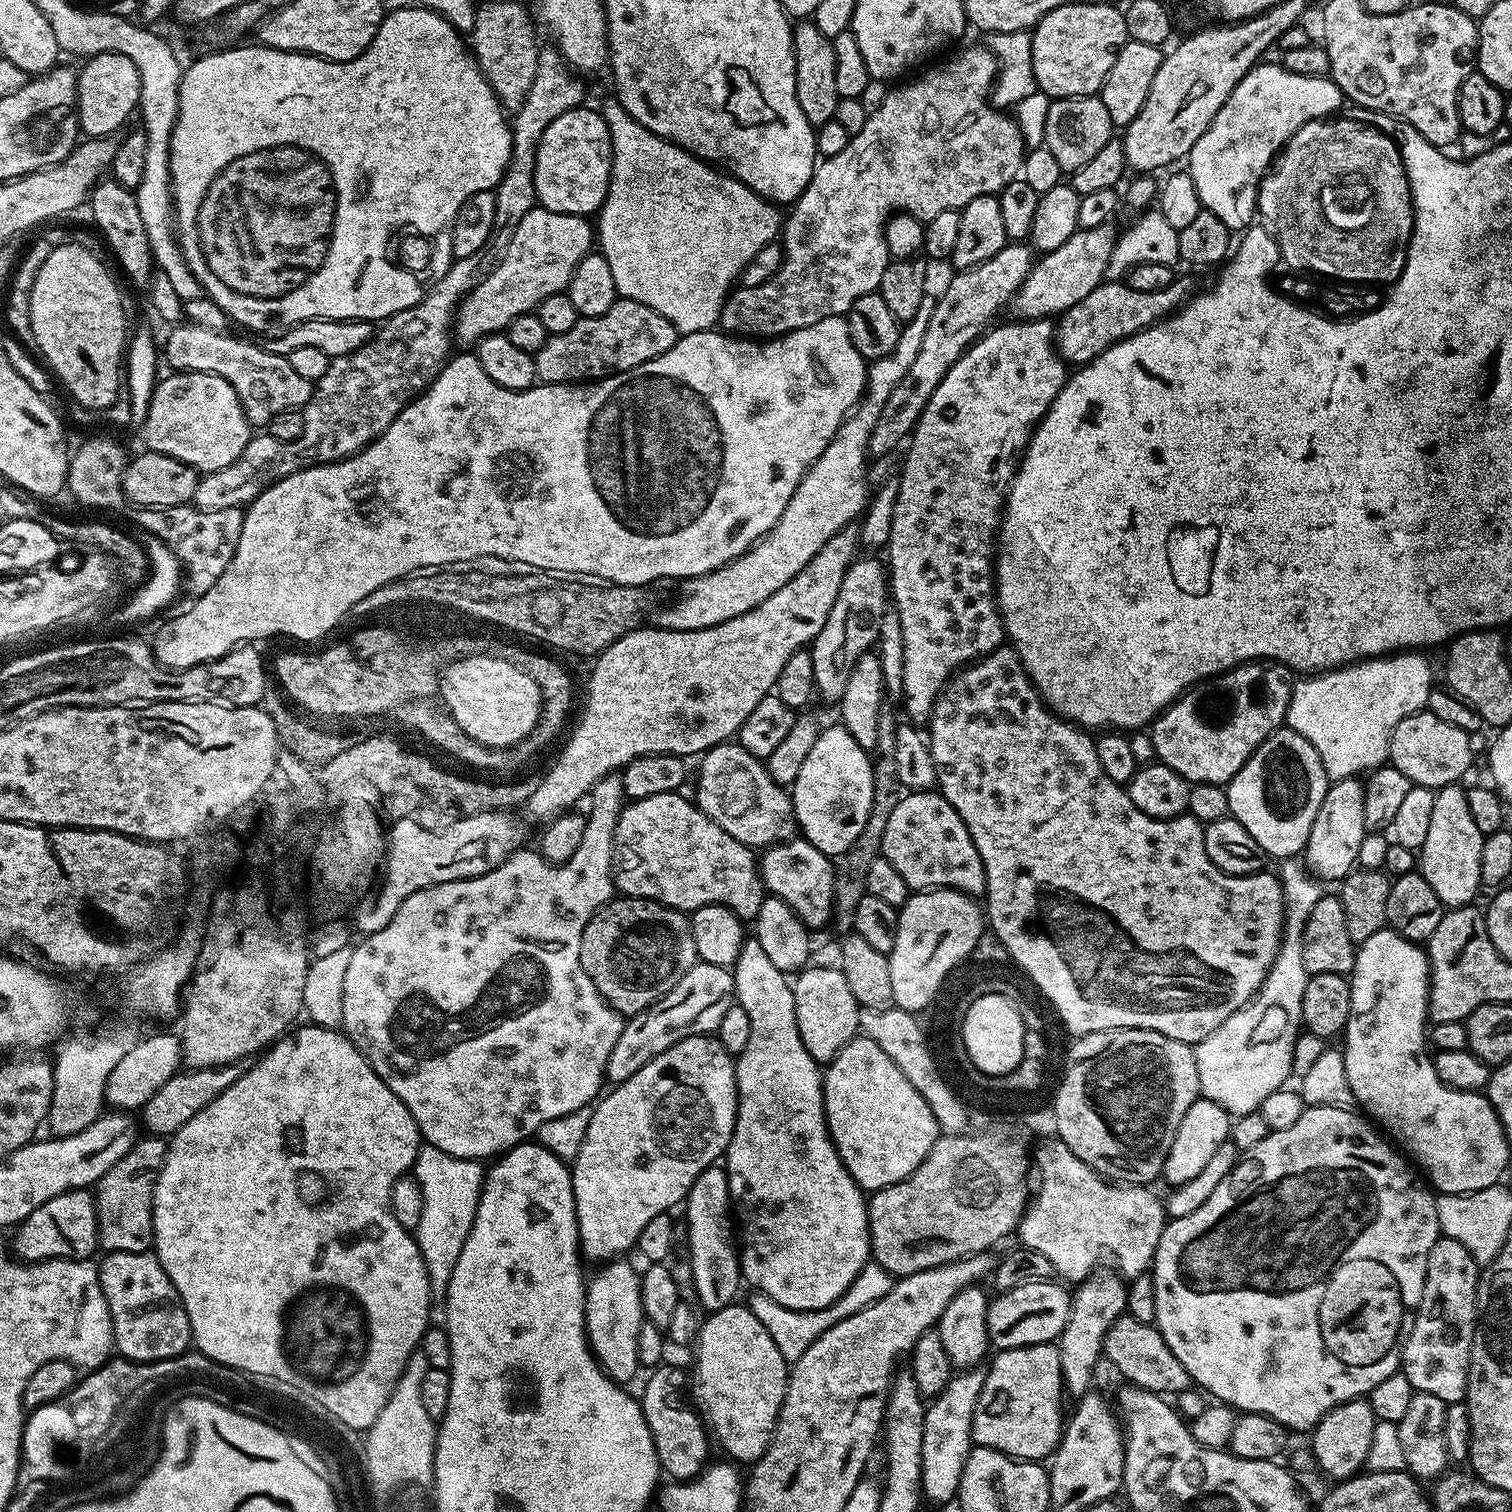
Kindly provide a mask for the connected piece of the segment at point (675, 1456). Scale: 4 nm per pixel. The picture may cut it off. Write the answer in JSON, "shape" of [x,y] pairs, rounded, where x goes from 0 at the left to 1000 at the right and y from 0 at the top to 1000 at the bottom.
{"shape":[[[439,901],[433,905],[434,907],[426,915],[426,923],[423,924],[423,932],[426,933],[430,948],[433,951],[434,964],[437,966],[437,972],[442,974],[445,979],[452,980],[462,976],[469,968],[468,950],[466,940],[464,935],[455,929],[452,924],[452,917],[456,915],[456,910],[450,905]]]}

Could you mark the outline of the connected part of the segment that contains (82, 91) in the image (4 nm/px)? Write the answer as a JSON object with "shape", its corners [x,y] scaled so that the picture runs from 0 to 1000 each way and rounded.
{"shape":[[[68,34],[64,37],[59,37],[52,43],[50,51],[50,77],[53,79],[53,87],[58,91],[71,91],[79,88],[83,84],[85,76],[91,73],[93,67],[93,50],[91,44],[86,41],[83,36]]]}

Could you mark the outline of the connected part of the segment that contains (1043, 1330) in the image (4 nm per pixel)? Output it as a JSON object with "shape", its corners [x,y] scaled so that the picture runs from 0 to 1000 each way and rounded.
{"shape":[[[695,846],[679,848],[655,858],[652,869],[653,886],[659,893],[675,892],[685,889],[694,889],[700,884],[705,877],[709,858],[703,849],[696,849]]]}

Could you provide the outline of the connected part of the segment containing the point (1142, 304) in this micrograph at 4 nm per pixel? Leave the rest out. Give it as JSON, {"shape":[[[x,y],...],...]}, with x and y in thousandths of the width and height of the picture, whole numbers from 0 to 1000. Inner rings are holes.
{"shape":[[[786,183],[776,185],[771,192],[750,192],[745,187],[727,188],[716,200],[701,207],[697,214],[697,227],[701,237],[706,242],[722,240],[732,230],[740,225],[753,221],[756,217],[761,217],[767,212],[772,212],[778,204],[789,195],[788,185]]]}

